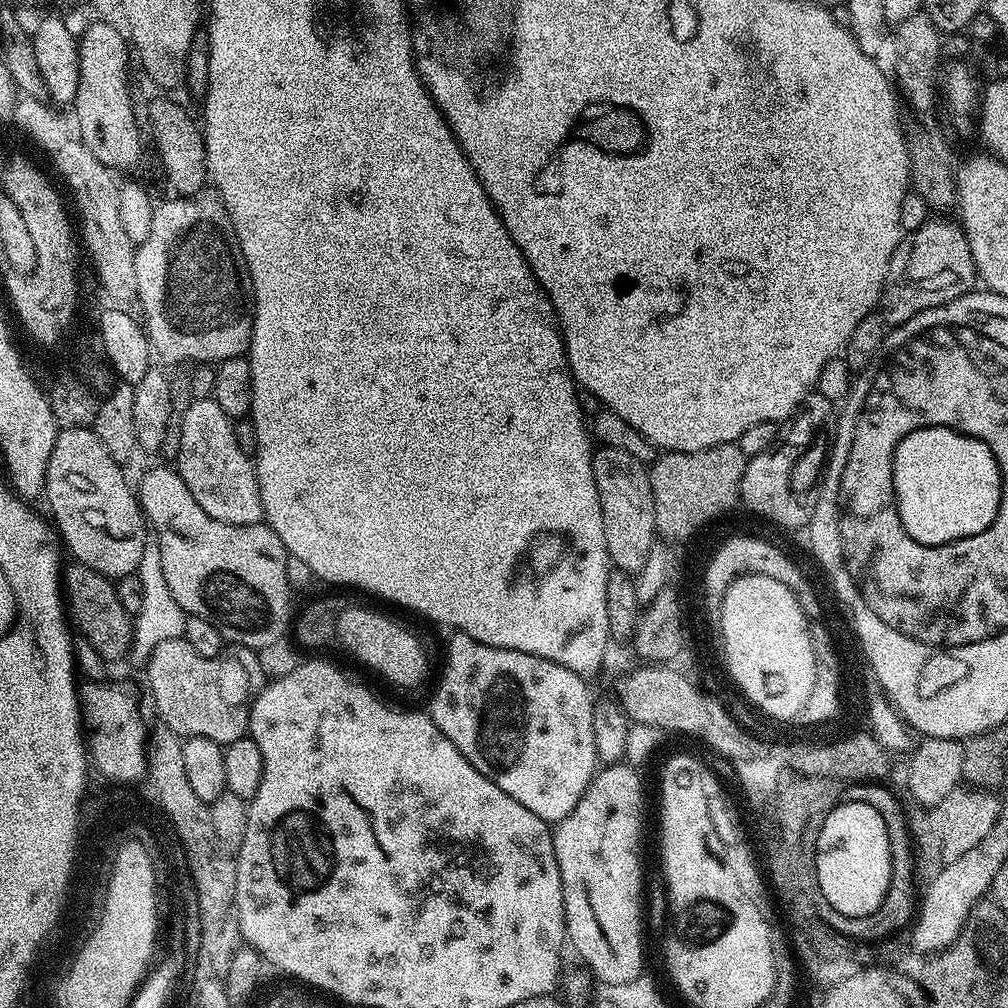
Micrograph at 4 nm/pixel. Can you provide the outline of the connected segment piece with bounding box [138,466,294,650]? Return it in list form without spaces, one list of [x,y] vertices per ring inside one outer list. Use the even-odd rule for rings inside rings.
[[[172,466],[150,469],[138,484],[138,499],[162,550],[166,586],[185,614],[214,622],[232,646],[261,650],[283,638],[294,620],[294,591],[286,578],[289,555],[267,523],[234,526],[210,518]]]

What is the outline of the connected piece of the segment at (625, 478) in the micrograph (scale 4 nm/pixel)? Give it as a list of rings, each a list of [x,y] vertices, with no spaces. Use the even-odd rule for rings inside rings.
[[[603,446],[593,453],[592,469],[595,471],[595,485],[602,509],[608,559],[619,571],[637,574],[656,543],[656,515],[649,471],[630,454]]]

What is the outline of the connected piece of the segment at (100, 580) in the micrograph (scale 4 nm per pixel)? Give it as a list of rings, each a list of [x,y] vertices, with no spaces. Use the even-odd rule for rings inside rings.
[[[69,563],[62,572],[62,592],[66,597],[66,612],[75,631],[92,643],[92,648],[104,660],[120,660],[129,655],[133,641],[133,617],[122,610],[115,583],[109,577],[99,576],[90,566]]]

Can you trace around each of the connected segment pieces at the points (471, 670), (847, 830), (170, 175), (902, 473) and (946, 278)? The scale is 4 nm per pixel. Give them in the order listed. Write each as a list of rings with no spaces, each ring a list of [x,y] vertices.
[[[456,632],[449,636],[452,637],[448,640],[448,653],[444,656],[444,673],[440,676],[440,685],[437,686],[436,693],[432,696],[432,708],[430,707],[431,718],[438,726],[438,730],[442,730],[442,734],[446,734],[446,738],[450,738],[450,742],[454,742],[454,746],[458,746],[460,753],[483,776],[490,778],[490,782],[494,782],[494,786],[498,786],[498,790],[502,790],[507,796],[514,798],[514,802],[522,802],[522,806],[526,806],[526,810],[530,810],[530,814],[538,814],[538,818],[549,822],[559,822],[562,818],[566,818],[566,814],[570,814],[570,810],[574,810],[574,806],[578,806],[582,794],[591,786],[592,778],[598,772],[596,739],[594,738],[596,704],[594,699],[592,700],[591,690],[588,689],[589,681],[566,666],[558,666],[558,662],[550,662],[546,658],[538,658],[534,654],[522,654],[518,650],[486,646],[482,642],[470,638],[464,632]]]
[[[840,802],[833,812],[829,811],[822,822],[818,838],[820,840],[820,885],[836,904],[837,910],[856,910],[868,912],[868,904],[876,904],[876,894],[884,894],[886,882],[886,846],[884,845],[884,824],[878,820],[882,814],[874,810],[874,806],[866,806],[866,802]]]
[[[167,95],[152,98],[150,106],[150,122],[152,123],[151,143],[156,143],[156,156],[160,159],[160,168],[168,179],[176,196],[192,196],[196,192],[205,191],[208,179],[208,159],[204,134],[199,123],[192,121],[192,116],[176,100],[167,100]]]
[[[919,428],[896,447],[892,459],[892,490],[902,526],[910,538],[938,548],[985,532],[1000,509],[1000,467],[994,454],[973,436],[964,436],[952,428]]]
[[[929,218],[925,224],[918,226],[918,230],[901,235],[900,245],[890,258],[890,266],[884,279],[884,293],[881,294],[878,305],[879,315],[884,317],[885,325],[899,326],[914,318],[914,314],[922,314],[922,310],[930,310],[973,291],[978,277],[974,258],[970,254],[970,242],[966,242],[964,229],[955,219],[944,219],[948,218]]]

